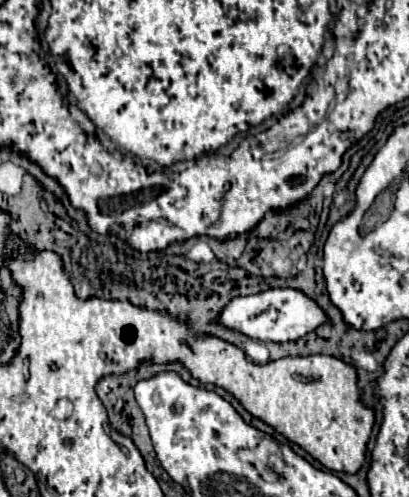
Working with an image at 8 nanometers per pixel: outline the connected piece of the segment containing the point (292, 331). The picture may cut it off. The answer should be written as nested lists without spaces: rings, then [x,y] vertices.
[[[270,288],[266,292],[258,292],[252,296],[234,298],[220,310],[216,318],[216,324],[262,342],[298,340],[308,332],[316,330],[324,322],[326,322],[326,314],[322,312],[322,308],[306,294],[292,288]]]

